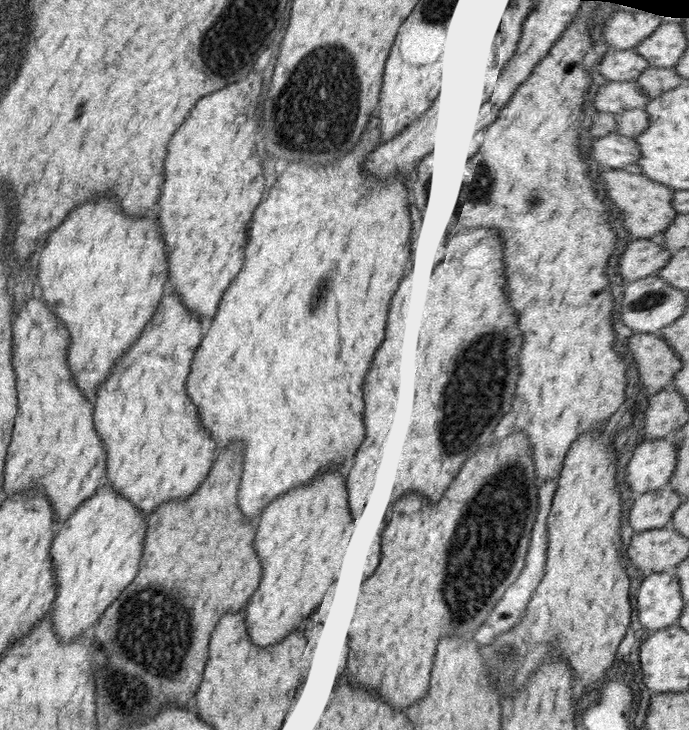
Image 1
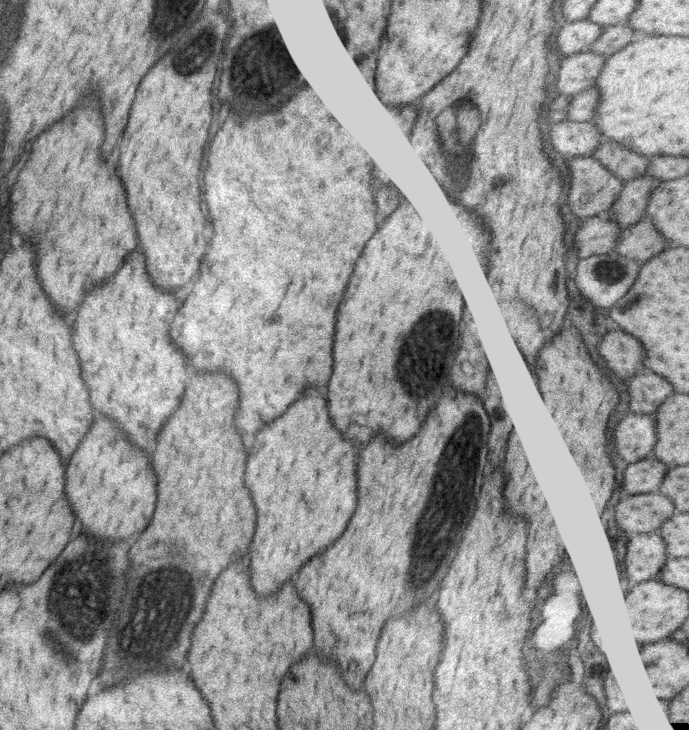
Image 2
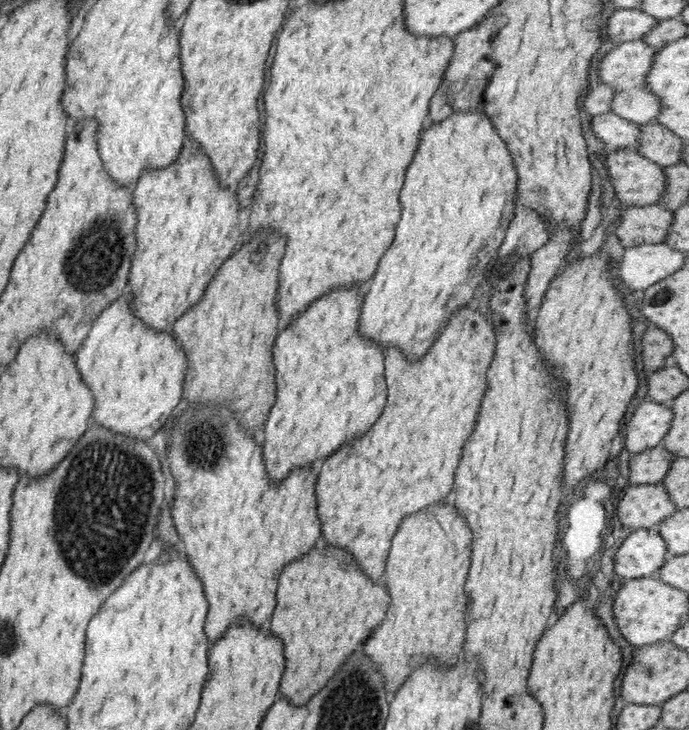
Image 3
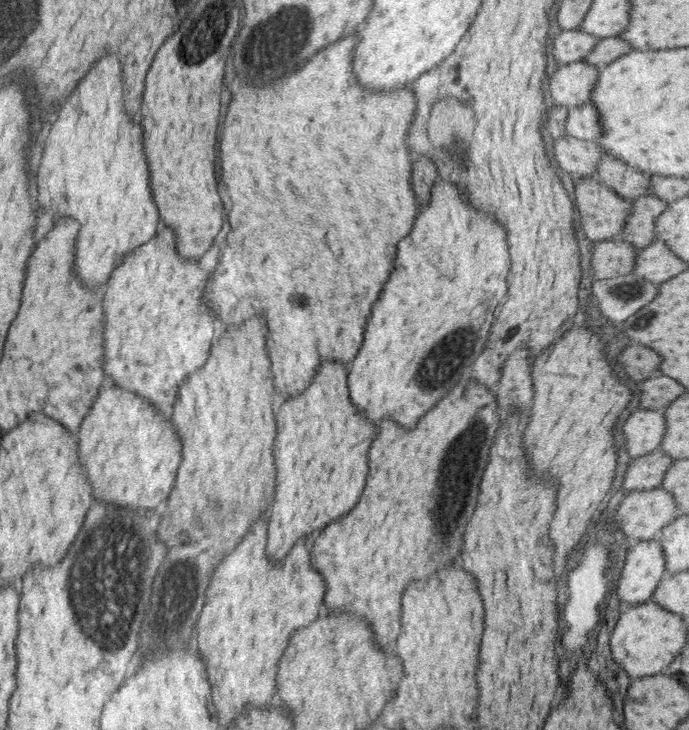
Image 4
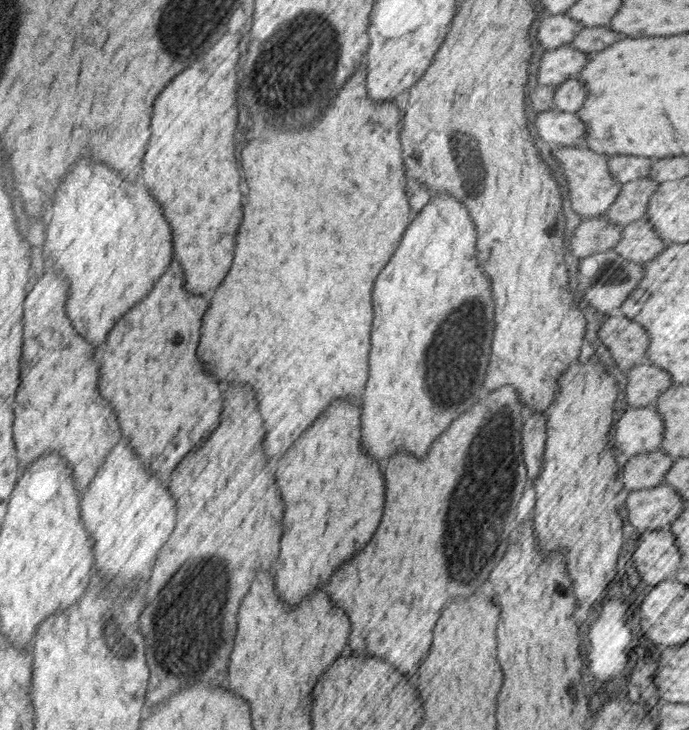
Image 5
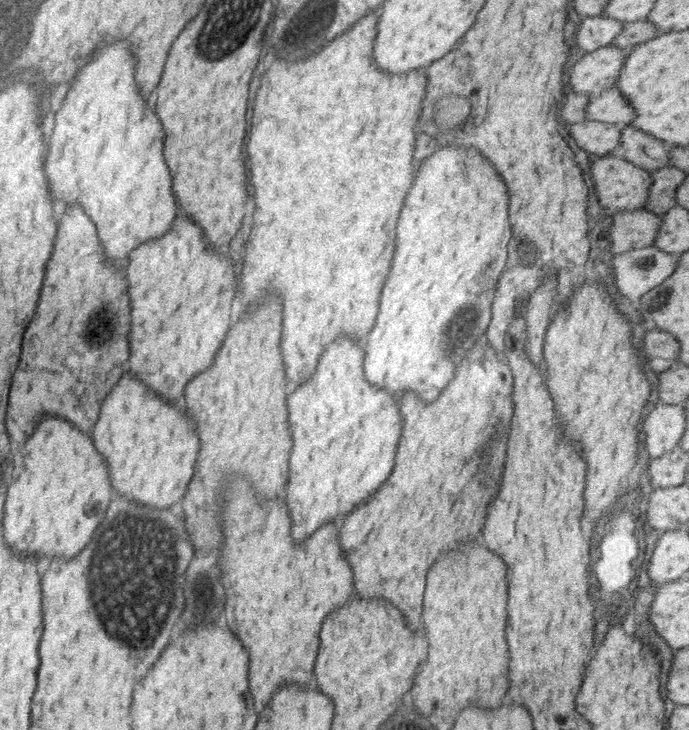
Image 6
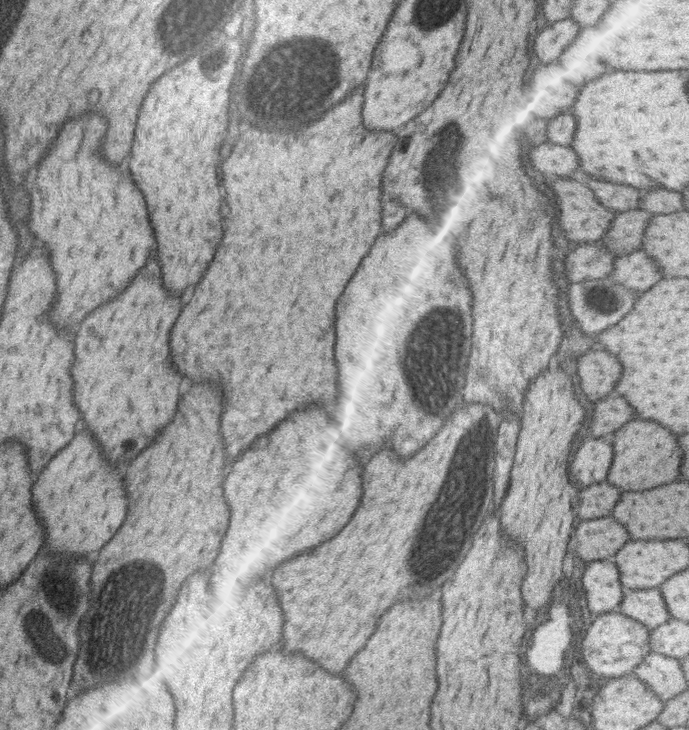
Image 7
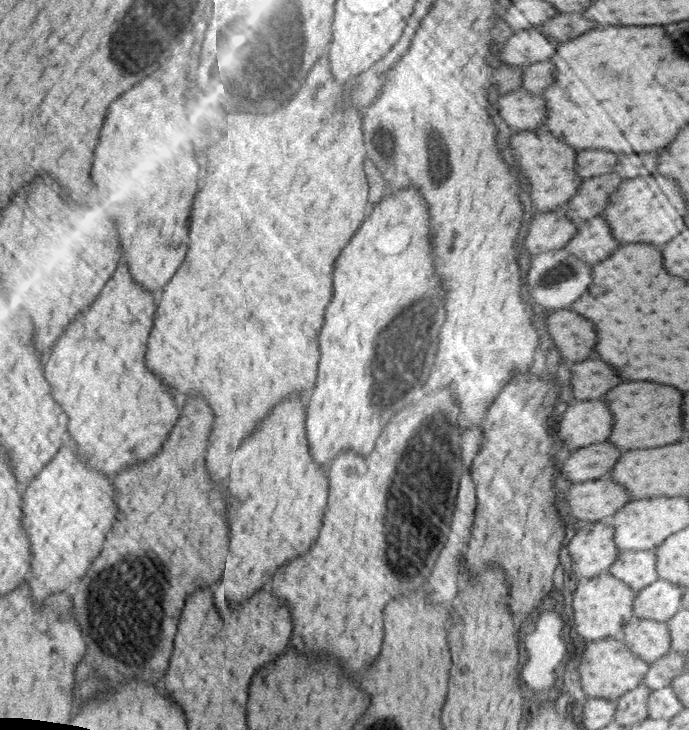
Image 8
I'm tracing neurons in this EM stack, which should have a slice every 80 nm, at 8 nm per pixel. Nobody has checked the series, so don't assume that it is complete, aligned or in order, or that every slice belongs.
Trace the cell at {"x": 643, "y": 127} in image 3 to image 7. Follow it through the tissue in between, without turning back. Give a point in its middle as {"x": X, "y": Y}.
{"x": 619, "y": 198}

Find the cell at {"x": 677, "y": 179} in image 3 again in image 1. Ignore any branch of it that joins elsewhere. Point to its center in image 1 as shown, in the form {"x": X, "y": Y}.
{"x": 685, "y": 229}

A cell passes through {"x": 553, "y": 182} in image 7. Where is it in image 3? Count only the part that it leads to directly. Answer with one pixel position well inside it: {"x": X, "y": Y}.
{"x": 637, "y": 182}

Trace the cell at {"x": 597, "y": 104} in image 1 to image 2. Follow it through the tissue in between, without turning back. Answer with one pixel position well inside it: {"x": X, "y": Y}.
{"x": 575, "y": 74}

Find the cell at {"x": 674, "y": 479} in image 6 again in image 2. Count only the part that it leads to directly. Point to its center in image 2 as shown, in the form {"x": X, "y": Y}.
{"x": 644, "y": 477}

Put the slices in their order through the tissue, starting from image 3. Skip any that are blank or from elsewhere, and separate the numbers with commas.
3, 6, 4, 2, 7, 5, 8, 1

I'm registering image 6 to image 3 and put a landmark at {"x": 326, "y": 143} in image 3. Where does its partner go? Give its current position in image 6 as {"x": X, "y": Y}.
{"x": 320, "y": 181}

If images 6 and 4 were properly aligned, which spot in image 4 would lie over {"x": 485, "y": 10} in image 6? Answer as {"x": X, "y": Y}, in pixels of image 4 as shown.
{"x": 485, "y": 15}

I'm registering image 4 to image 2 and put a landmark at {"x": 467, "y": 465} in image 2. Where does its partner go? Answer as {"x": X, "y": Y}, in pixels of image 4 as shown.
{"x": 470, "y": 460}

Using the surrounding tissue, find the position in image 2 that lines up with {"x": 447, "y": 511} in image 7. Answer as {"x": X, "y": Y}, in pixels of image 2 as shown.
{"x": 433, "y": 519}

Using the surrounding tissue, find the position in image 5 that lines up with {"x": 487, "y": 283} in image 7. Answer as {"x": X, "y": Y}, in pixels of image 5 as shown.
{"x": 516, "y": 261}

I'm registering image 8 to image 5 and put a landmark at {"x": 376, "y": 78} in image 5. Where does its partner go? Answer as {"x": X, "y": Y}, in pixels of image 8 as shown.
{"x": 345, "y": 50}

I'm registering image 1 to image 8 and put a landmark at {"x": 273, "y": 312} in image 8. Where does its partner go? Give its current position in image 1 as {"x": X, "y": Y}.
{"x": 323, "y": 358}

